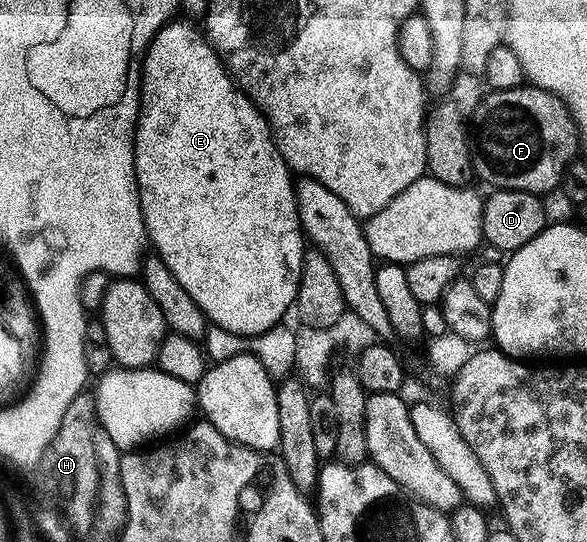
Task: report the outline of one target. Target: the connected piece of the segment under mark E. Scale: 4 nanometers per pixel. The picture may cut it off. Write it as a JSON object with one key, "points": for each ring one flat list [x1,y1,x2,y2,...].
{"points":[[169,21,160,28,159,33,152,39,152,44,148,47,148,53,144,56,142,64,142,86,140,87,140,117,136,120,136,144,134,145,134,161,136,162,136,187,140,190,140,208,142,209,142,217,144,218,144,229,147,238,154,246,155,254,160,256,161,261,168,266,170,273,174,273,174,277,182,285,182,289,186,289,186,293,190,293,190,297,194,297,194,301,204,310,204,318,209,324,226,329,230,333,238,333,239,335,260,335,263,331,269,331,271,327,277,326,281,322,280,319,284,314,293,310,296,302,296,294,298,293,298,285,300,284,300,274,302,273,302,261,306,250,306,236,300,225,301,208,296,207,296,191,292,188,293,172,290,170,280,150,276,147,276,140,272,133,272,128,268,126,268,122,261,115,260,110,249,101,248,96,244,94,236,85,235,79,228,73,227,67,220,59,220,55,213,49,211,43,208,42,205,32,195,27,195,22,184,21,188,23,176,23,177,21]]}

